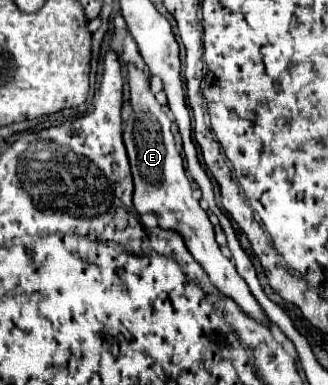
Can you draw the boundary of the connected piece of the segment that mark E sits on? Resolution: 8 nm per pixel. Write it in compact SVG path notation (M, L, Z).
M133 63L127 65L127 71L129 71L129 93L131 93L129 103L133 107L133 117L129 117L125 121L123 143L127 147L127 155L129 155L129 163L131 163L131 171L133 171L133 181L135 181L133 205L137 209L137 213L139 215L155 213L159 219L159 227L179 231L185 239L189 253L205 269L211 283L221 293L231 297L249 317L253 317L257 321L265 321L263 309L257 305L255 297L249 293L249 287L235 271L235 265L221 253L207 213L201 209L199 201L193 199L191 181L187 179L185 169L183 169L183 159L181 159L179 151L175 149L171 121L163 113L161 105L155 101L151 89L149 89L145 71L137 69Z

